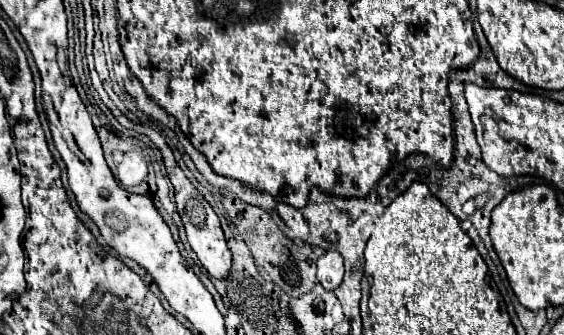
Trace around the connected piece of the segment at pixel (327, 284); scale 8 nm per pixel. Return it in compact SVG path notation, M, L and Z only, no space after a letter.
M328 250L318 258L318 272L316 278L326 290L336 290L344 278L344 264L342 256L336 250Z

